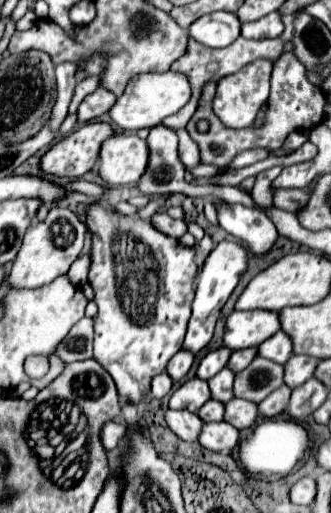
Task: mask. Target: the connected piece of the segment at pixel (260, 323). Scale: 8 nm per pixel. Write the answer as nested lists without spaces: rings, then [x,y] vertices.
[[[233,311],[227,319],[223,343],[229,349],[261,345],[281,329],[277,311]]]

